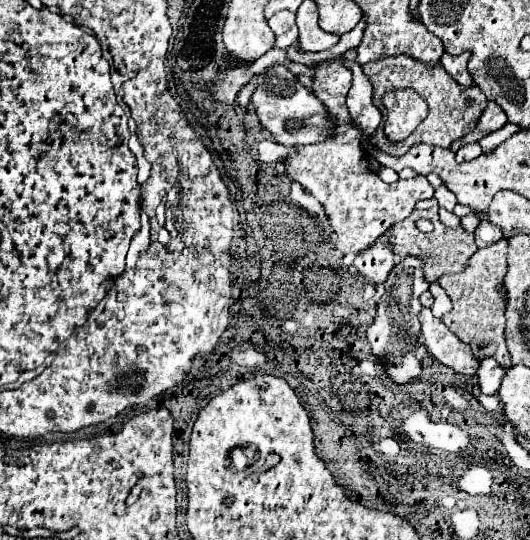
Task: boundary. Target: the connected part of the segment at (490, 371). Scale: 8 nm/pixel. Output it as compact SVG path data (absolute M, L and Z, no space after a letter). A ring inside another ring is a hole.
M484 357L480 361L480 369L478 369L478 387L482 393L496 393L500 387L500 381L504 377L506 369L494 359L494 357Z

